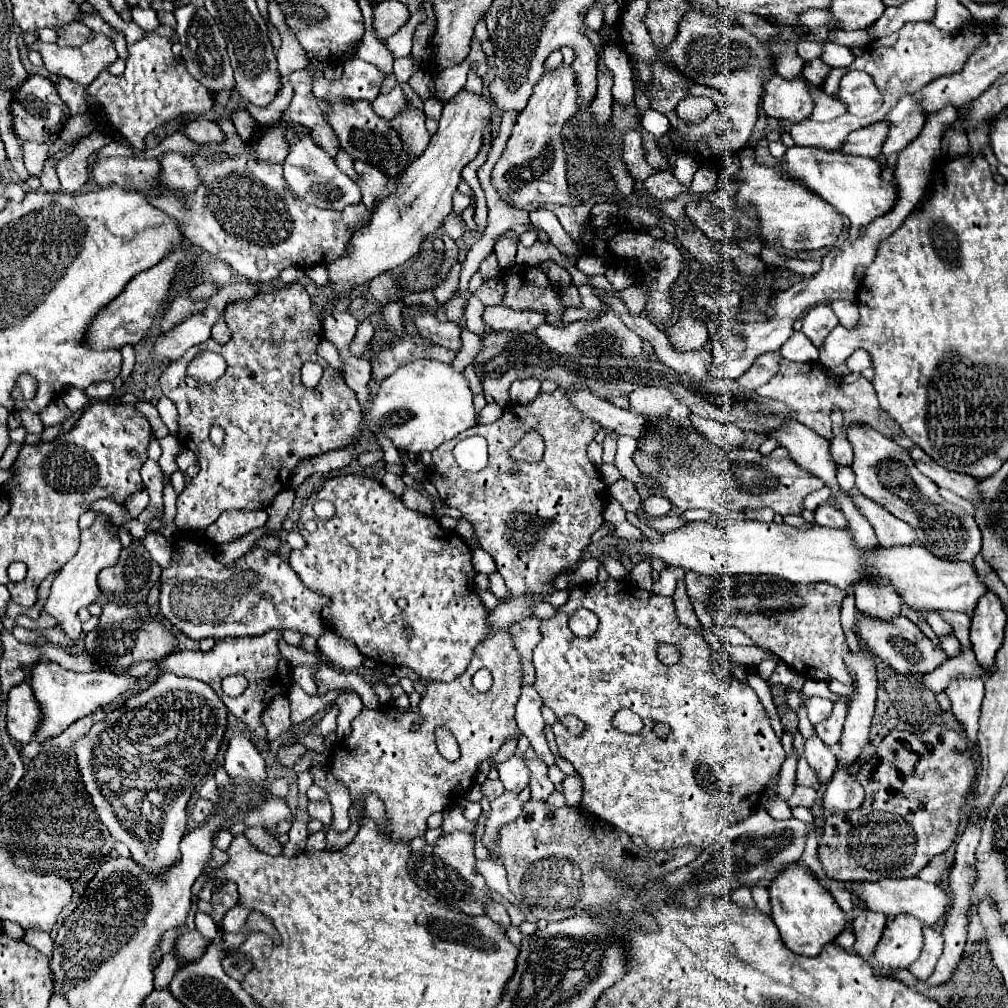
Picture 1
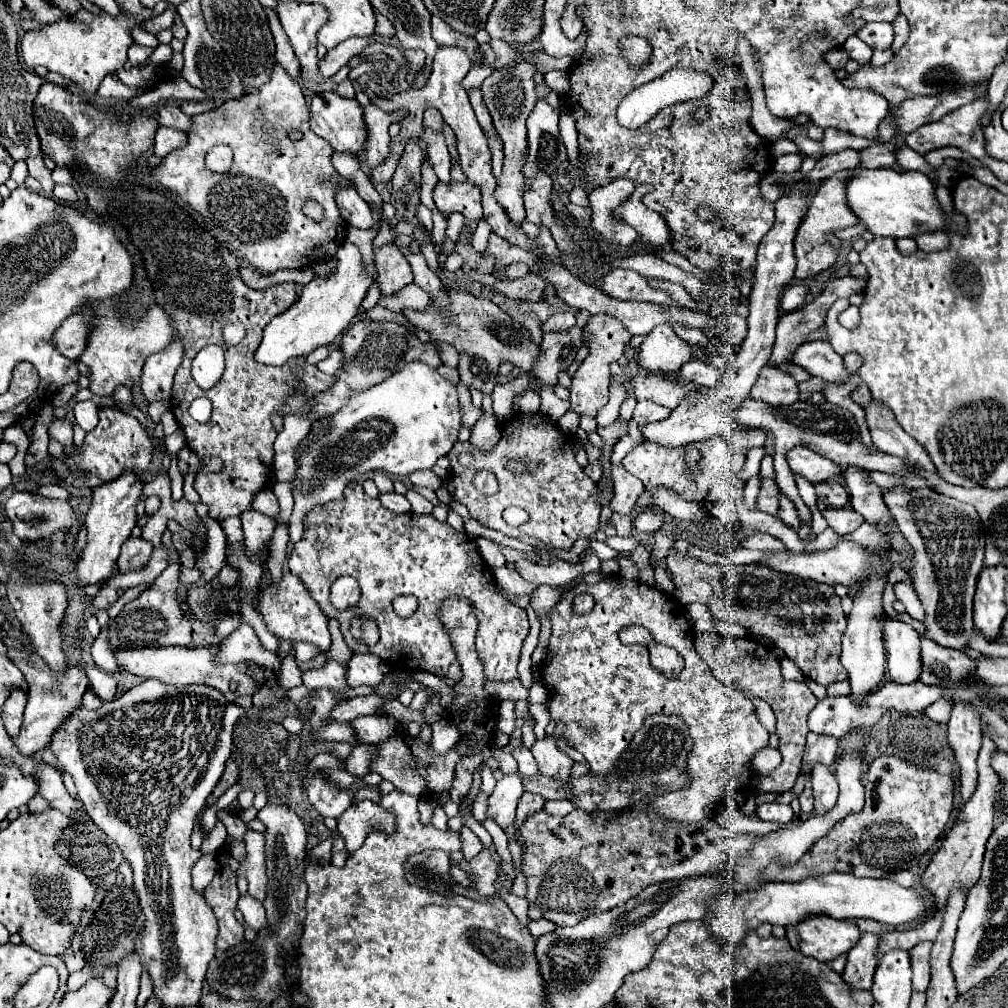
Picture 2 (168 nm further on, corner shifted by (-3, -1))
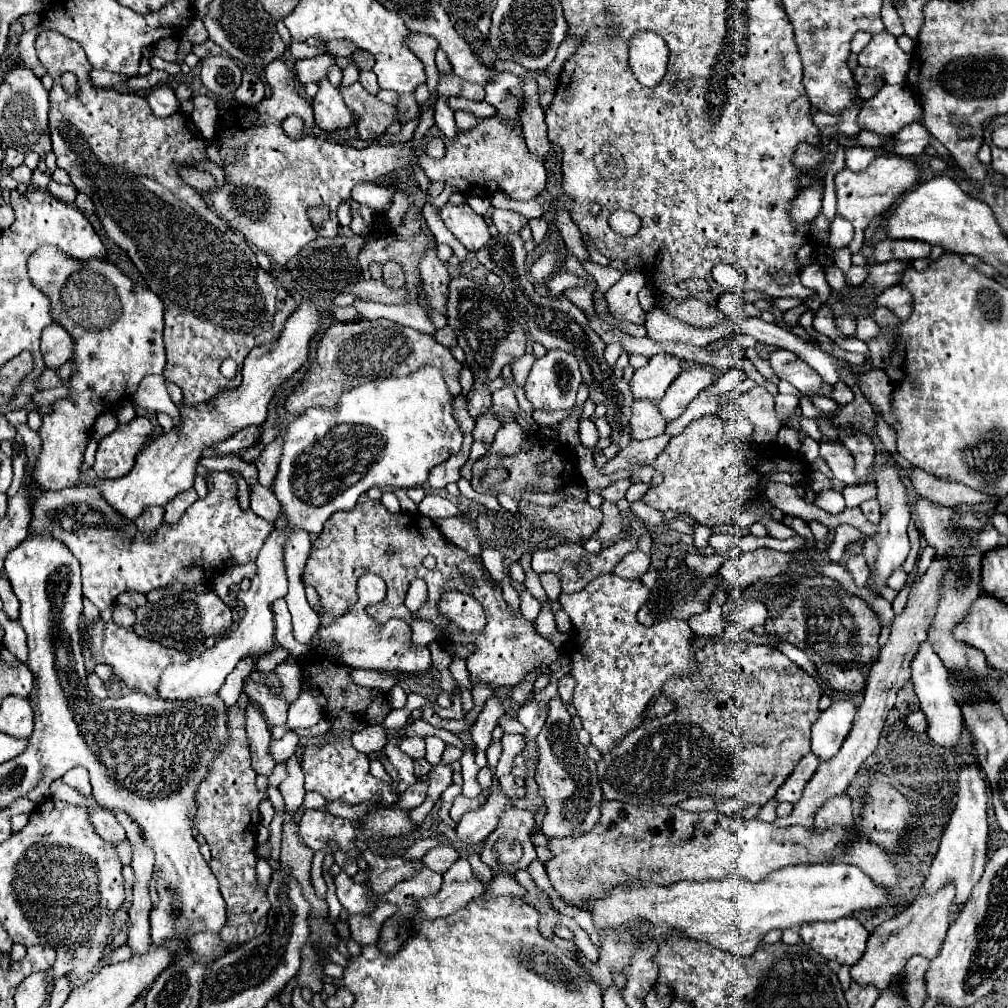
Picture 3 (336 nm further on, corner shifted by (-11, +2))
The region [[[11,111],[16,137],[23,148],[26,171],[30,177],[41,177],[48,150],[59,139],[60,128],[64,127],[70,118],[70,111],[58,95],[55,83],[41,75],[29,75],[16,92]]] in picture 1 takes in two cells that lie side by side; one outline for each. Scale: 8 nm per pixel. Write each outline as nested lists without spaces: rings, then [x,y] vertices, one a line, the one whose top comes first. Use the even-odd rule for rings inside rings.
[[[29,75],[16,92],[11,111],[16,137],[19,141],[30,140],[35,143],[45,142],[51,129],[64,127],[71,116],[66,103],[58,95],[55,83],[41,75]]]
[[[51,129],[48,138],[43,143],[35,143],[30,140],[20,141],[23,148],[23,160],[26,171],[30,177],[41,177],[48,150],[60,137],[60,129]]]

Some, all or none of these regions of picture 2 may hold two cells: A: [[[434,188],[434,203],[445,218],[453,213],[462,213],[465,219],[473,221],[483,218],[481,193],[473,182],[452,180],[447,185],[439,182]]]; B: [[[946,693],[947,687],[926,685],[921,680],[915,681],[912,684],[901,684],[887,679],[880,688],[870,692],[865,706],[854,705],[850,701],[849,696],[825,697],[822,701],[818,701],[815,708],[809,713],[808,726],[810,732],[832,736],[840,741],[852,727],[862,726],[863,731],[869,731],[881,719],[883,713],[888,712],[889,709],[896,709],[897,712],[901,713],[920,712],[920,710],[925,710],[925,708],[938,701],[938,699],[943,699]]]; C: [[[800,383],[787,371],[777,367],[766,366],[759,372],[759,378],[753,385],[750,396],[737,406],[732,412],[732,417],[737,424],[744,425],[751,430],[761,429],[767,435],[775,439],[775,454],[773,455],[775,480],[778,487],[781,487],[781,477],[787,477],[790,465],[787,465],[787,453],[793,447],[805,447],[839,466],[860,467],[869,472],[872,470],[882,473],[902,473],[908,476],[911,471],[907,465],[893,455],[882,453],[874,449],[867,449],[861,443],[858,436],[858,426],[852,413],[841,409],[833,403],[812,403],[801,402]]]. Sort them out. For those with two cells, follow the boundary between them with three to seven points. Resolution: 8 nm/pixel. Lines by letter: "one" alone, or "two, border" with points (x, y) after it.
A: one
B: one
C: two, border (750, 395), (752, 398), (763, 400), (772, 405), (800, 402)

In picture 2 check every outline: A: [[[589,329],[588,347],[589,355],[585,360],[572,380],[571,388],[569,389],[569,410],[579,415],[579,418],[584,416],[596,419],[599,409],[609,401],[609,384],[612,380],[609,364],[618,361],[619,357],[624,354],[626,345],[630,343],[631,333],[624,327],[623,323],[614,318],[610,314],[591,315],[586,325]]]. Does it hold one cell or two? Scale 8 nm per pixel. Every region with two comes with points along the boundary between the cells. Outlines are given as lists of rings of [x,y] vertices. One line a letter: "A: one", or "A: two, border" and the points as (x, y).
A: one

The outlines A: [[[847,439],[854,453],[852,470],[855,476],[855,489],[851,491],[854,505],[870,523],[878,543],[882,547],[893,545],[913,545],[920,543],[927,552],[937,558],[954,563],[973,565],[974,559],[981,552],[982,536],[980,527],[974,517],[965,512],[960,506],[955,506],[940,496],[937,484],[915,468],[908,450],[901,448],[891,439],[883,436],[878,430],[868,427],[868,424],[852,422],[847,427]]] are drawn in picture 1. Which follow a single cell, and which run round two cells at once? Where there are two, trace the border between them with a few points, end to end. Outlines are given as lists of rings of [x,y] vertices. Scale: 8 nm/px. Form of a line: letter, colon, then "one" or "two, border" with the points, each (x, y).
A: two, border (855, 489), (905, 521), (914, 530), (917, 542)

